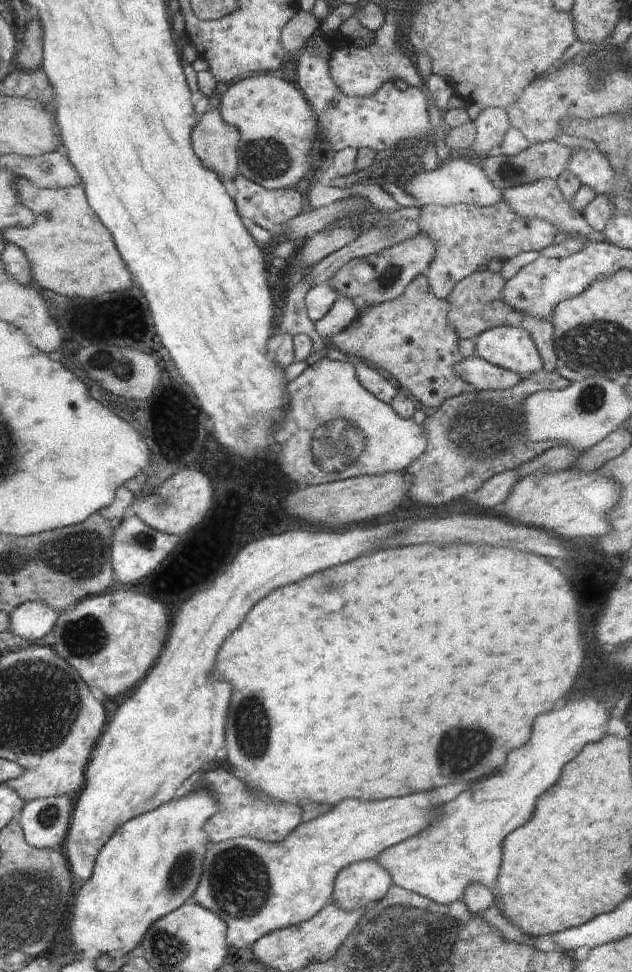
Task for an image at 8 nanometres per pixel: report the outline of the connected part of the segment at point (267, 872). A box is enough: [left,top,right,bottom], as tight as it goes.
[192,793,440,948]

